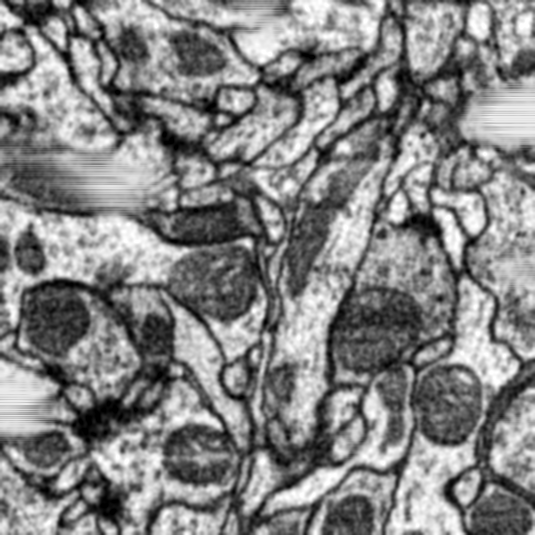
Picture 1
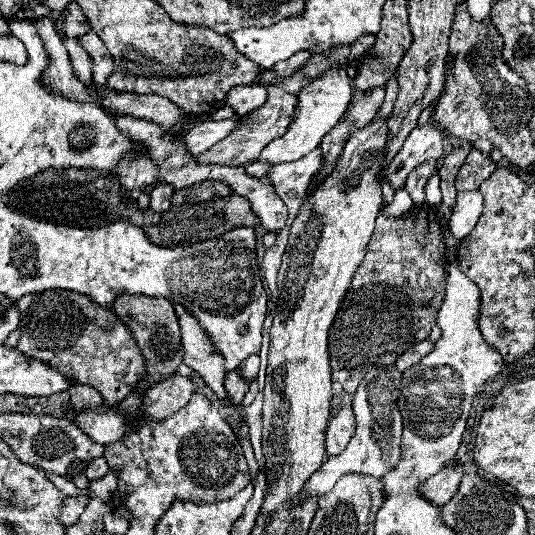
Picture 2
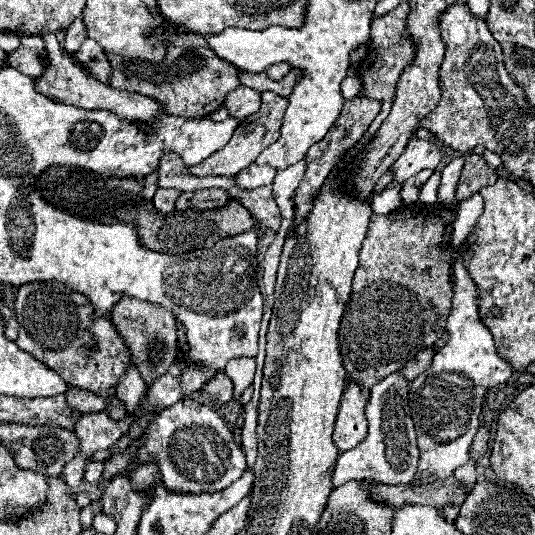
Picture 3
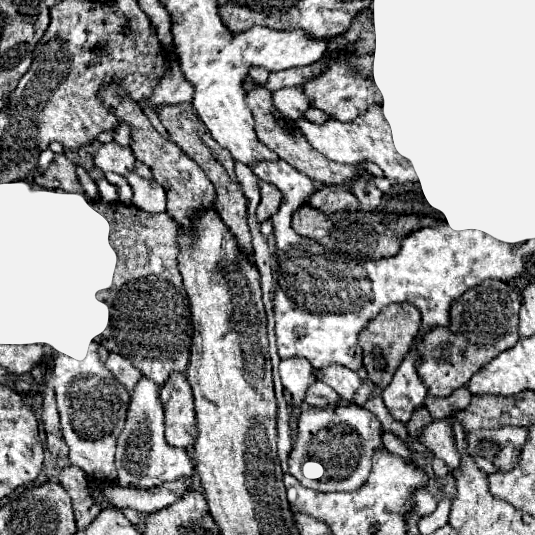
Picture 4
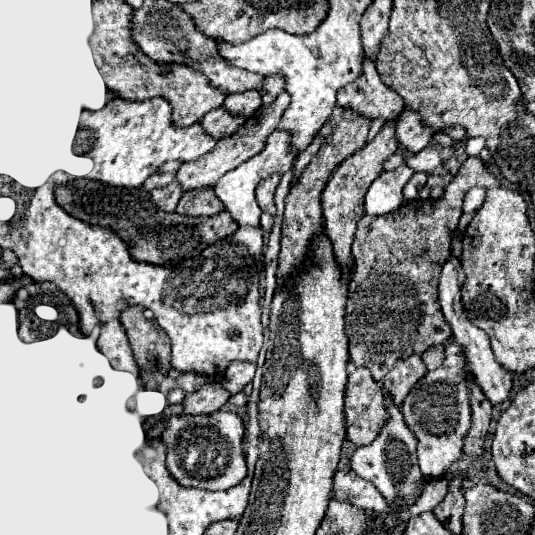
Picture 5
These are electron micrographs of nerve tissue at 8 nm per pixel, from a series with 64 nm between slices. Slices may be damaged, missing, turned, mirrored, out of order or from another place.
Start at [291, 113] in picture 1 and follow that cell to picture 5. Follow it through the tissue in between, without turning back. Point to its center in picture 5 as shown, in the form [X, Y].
[250, 139]

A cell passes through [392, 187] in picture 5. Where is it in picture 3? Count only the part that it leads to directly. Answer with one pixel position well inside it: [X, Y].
[382, 204]

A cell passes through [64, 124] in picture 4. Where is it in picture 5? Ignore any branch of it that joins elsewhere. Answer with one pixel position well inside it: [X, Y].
[439, 55]

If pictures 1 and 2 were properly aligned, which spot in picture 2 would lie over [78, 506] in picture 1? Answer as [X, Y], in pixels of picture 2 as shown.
[83, 500]

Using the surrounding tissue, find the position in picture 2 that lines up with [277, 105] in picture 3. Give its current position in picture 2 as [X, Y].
[285, 100]

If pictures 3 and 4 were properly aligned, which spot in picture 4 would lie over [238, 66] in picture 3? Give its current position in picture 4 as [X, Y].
[296, 66]

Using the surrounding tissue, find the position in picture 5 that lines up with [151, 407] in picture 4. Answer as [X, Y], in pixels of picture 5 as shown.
[383, 407]

